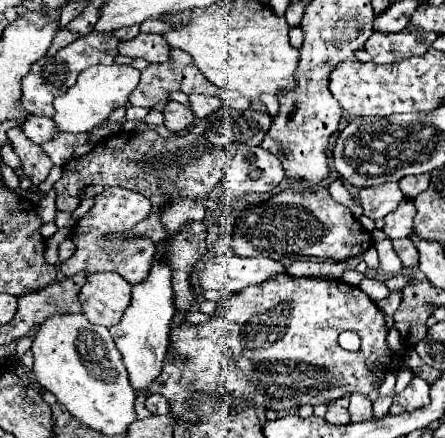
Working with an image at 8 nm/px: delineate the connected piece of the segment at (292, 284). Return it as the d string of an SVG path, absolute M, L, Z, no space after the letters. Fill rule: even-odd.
M278 275L278 279L268 279L258 287L248 287L218 303L218 311L208 323L186 325L182 331L174 331L174 347L178 347L178 355L186 355L190 363L186 363L186 367L164 363L150 391L170 401L172 415L186 415L190 421L194 413L186 411L182 403L186 403L186 391L196 389L230 395L232 399L250 399L274 411L286 411L304 403L330 403L350 393L366 395L378 385L372 363L386 369L394 359L386 343L386 333L384 313L358 287L334 279ZM346 329L360 335L360 353L344 351L338 345L338 335ZM254 335L274 335L274 339L282 339L278 343L280 351L276 361L274 339L260 343ZM300 363L324 371L326 377L306 377L302 373L298 377L284 377L284 367L298 367Z

